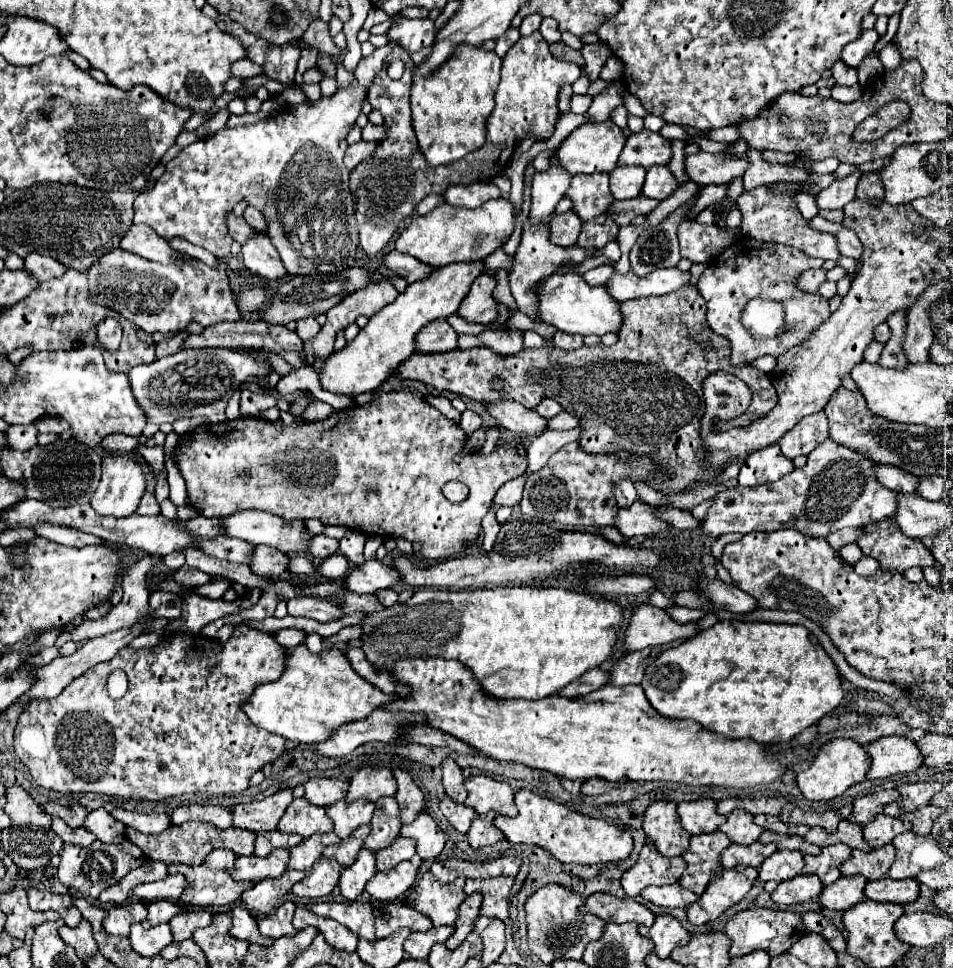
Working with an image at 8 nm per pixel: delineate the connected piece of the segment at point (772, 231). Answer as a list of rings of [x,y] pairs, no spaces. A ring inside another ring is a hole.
[[[761,185],[757,189],[745,191],[739,201],[737,207],[743,213],[743,223],[741,231],[745,237],[757,239],[757,241],[765,241],[765,243],[781,243],[781,245],[791,245],[799,251],[805,251],[809,257],[821,257],[821,259],[839,259],[839,251],[833,243],[833,235],[831,233],[817,233],[813,229],[809,229],[809,223],[803,219],[803,215],[797,209],[795,203],[795,193],[789,191],[773,191],[769,185]]]

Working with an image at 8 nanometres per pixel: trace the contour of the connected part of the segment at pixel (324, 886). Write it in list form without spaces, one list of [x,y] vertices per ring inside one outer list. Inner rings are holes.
[[[331,857],[331,859],[317,859],[315,865],[307,871],[307,875],[291,887],[293,895],[307,897],[307,899],[321,899],[333,891],[333,887],[339,883],[339,871],[343,867]]]

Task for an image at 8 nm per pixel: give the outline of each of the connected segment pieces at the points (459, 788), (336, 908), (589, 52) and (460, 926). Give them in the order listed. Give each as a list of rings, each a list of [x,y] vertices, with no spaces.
[[[445,757],[443,763],[441,763],[441,769],[443,769],[443,785],[445,785],[445,793],[457,801],[457,803],[463,803],[465,797],[467,797],[467,791],[463,787],[463,773],[461,773],[461,767],[453,761],[453,757]]]
[[[319,901],[313,905],[317,915],[341,921],[361,939],[375,939],[375,915],[369,901]]]
[[[587,43],[583,47],[583,57],[585,57],[585,67],[583,67],[583,75],[589,79],[589,81],[595,81],[599,79],[599,73],[601,73],[601,67],[605,65],[605,61],[611,57],[611,51],[605,43]]]
[[[471,893],[459,907],[459,917],[455,923],[455,933],[451,935],[451,939],[447,939],[447,947],[455,949],[463,943],[463,939],[473,931],[475,919],[479,917],[479,907],[481,907],[481,893]]]

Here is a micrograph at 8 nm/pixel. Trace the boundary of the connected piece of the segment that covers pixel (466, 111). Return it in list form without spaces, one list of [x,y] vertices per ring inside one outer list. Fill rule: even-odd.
[[[459,45],[457,51],[431,75],[415,75],[411,85],[411,119],[413,129],[419,139],[419,147],[431,165],[447,165],[461,157],[465,157],[471,151],[477,151],[485,143],[485,121],[489,113],[495,107],[495,91],[499,87],[499,71],[501,71],[501,59],[495,55],[495,51],[485,51],[483,47],[471,47],[471,45]]]

